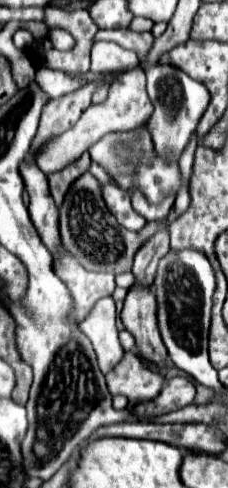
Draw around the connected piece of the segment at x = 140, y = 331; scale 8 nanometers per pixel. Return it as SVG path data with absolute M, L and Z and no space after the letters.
M136 285L128 289L120 317L124 327L134 335L142 357L152 363L160 363L168 357L160 337L156 313L158 313L158 303L150 287Z

